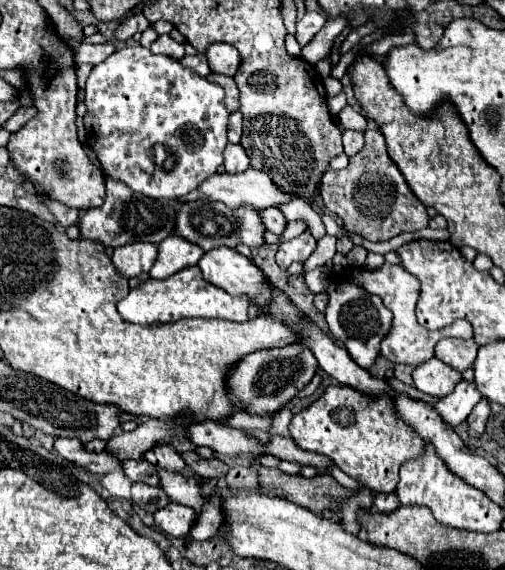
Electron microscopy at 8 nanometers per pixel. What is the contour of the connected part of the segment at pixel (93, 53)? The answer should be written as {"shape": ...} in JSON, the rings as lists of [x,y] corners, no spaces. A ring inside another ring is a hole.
{"shape":[[[109,42],[104,44],[83,43],[75,52],[74,60],[77,65],[89,63],[97,65],[103,62],[108,56],[115,52],[115,48]]]}

